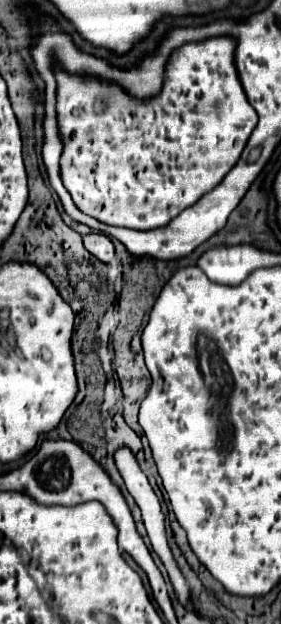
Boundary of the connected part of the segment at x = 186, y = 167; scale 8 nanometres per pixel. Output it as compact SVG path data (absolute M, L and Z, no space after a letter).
M218 35L174 49L164 69L160 93L148 99L136 99L122 85L102 77L70 73L54 57L52 73L56 77L58 133L64 145L60 155L60 177L82 213L106 225L142 231L156 229L168 225L182 209L196 203L222 181L236 165L258 123L258 115L248 103L238 79L234 47L234 37Z

